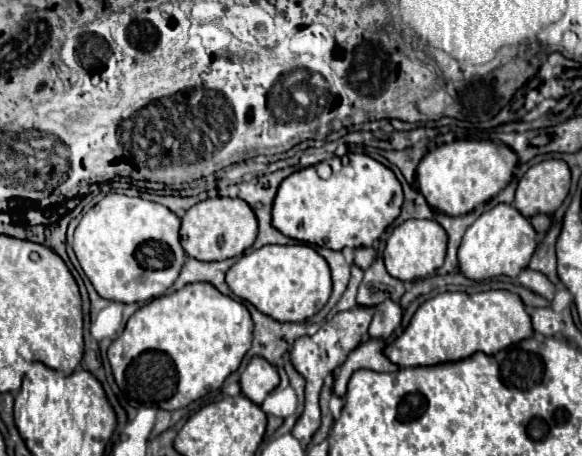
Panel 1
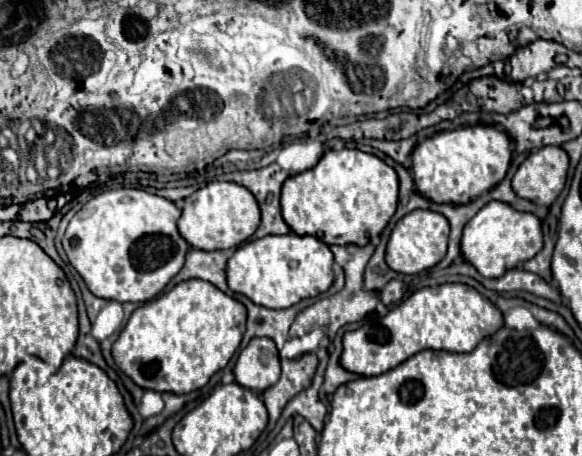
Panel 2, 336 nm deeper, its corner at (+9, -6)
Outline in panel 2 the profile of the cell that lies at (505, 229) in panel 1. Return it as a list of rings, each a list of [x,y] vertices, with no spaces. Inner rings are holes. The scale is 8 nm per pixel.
[[[487,203],[463,229],[461,253],[483,277],[501,277],[505,271],[533,259],[543,247],[541,221],[531,213],[521,213],[507,203]]]

